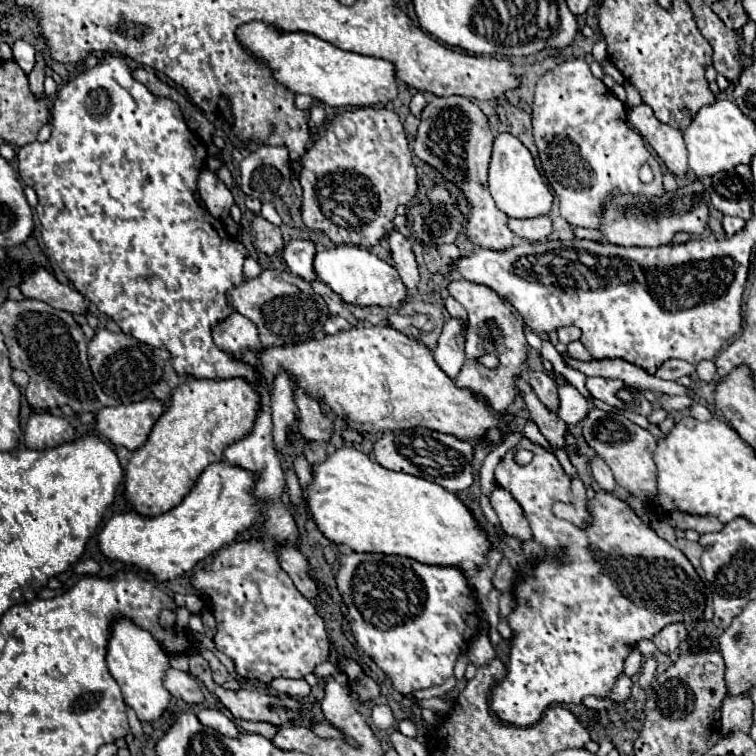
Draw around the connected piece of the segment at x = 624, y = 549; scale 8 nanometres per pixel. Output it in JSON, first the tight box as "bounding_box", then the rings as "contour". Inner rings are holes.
{"bounding_box":[491,437,705,727],"contour":[[[523,437],[513,449],[505,453],[495,469],[497,485],[511,491],[517,503],[523,507],[525,517],[531,523],[533,537],[543,547],[561,551],[565,549],[563,561],[543,559],[531,567],[529,573],[521,573],[515,585],[517,607],[509,615],[509,625],[513,629],[511,657],[507,675],[491,691],[491,711],[493,715],[517,727],[535,725],[543,711],[553,703],[581,703],[583,697],[607,695],[619,673],[623,673],[623,661],[633,651],[639,639],[651,639],[665,625],[681,621],[697,621],[705,611],[705,585],[691,561],[665,539],[661,539],[649,525],[645,525],[635,511],[613,493],[599,491],[593,501],[589,501],[589,521],[587,529],[579,529],[573,523],[553,515],[551,505],[555,501],[571,503],[571,479],[565,475],[557,457],[545,451],[541,445],[533,445]],[[519,449],[533,451],[533,461],[519,465],[515,453]]]}

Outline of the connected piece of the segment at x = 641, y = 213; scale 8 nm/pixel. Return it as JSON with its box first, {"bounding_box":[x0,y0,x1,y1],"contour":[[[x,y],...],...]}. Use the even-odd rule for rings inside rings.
{"bounding_box":[601,181,709,247],"contour":[[[691,181],[679,187],[675,193],[663,197],[639,197],[639,195],[617,195],[605,203],[601,217],[601,233],[605,243],[623,247],[661,247],[667,245],[675,233],[703,233],[709,221],[709,191],[701,181]]]}

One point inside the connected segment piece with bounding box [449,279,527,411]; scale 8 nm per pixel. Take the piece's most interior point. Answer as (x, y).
(493, 328)

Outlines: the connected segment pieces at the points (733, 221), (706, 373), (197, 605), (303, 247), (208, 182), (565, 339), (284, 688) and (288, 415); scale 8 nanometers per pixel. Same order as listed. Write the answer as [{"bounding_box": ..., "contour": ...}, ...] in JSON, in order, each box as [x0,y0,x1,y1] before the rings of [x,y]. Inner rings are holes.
[{"bounding_box":[723,215,745,237],"contour":[[[729,215],[723,217],[723,229],[725,229],[725,233],[727,233],[729,237],[735,235],[735,233],[739,233],[743,227],[745,227],[745,221],[743,221],[743,219],[739,219],[739,217],[729,217]]]},{"bounding_box":[697,361,715,381],"contour":[[[701,361],[697,365],[697,375],[703,381],[713,381],[715,379],[715,363],[713,361]]]},{"bounding_box":[174,594,204,615],"contour":[[[175,594],[174,596],[175,604],[177,608],[187,607],[192,615],[200,615],[202,606],[204,602],[200,596],[191,594],[191,595],[180,595]]]},{"bounding_box":[283,239,317,281],"contour":[[[293,239],[285,245],[283,257],[291,269],[291,273],[303,277],[305,281],[315,281],[317,273],[313,269],[313,257],[317,253],[317,245],[313,241]]]},{"bounding_box":[199,169,233,219],"contour":[[[203,169],[199,175],[199,195],[209,209],[209,213],[217,219],[227,219],[229,209],[233,205],[231,191],[217,179],[217,175],[209,169]]]},{"bounding_box":[557,327,581,345],"contour":[[[561,327],[561,329],[557,329],[557,335],[559,335],[559,341],[567,345],[567,343],[577,341],[581,337],[581,329],[577,329],[577,327]]]},{"bounding_box":[269,677,311,699],"contour":[[[277,677],[273,681],[269,681],[271,689],[279,691],[279,693],[287,693],[291,697],[297,699],[305,699],[311,693],[311,687],[307,685],[305,679],[285,679],[285,677]]]},{"bounding_box":[271,371,297,447],"contour":[[[285,371],[277,373],[271,385],[271,409],[273,409],[273,437],[275,447],[287,445],[287,427],[295,421],[297,405],[293,401],[291,379]]]}]

